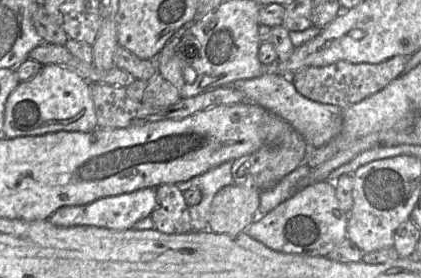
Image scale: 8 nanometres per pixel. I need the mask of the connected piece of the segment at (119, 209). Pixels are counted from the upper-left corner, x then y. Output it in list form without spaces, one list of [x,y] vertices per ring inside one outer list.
[[[142,188],[129,193],[102,197],[85,205],[63,206],[49,217],[49,221],[59,227],[95,226],[111,230],[126,230],[151,215],[156,206],[156,188]]]

